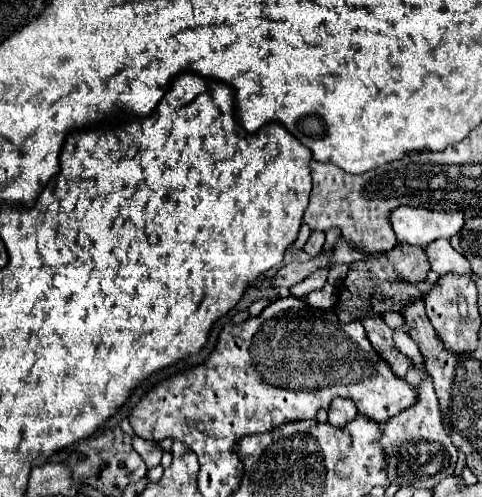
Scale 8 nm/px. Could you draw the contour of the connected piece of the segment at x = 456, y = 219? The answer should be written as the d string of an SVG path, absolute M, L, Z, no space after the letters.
M400 206L390 214L390 222L398 242L424 248L438 238L452 238L458 234L464 226L464 214Z

